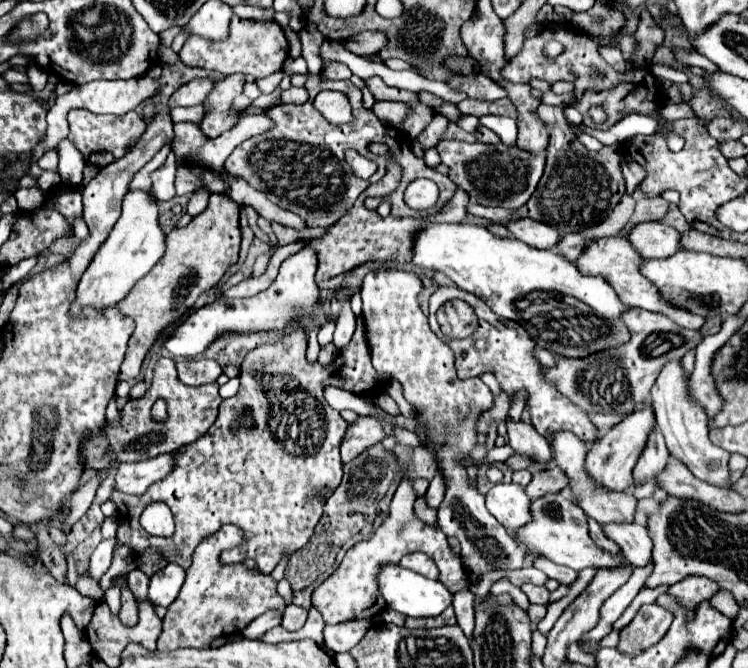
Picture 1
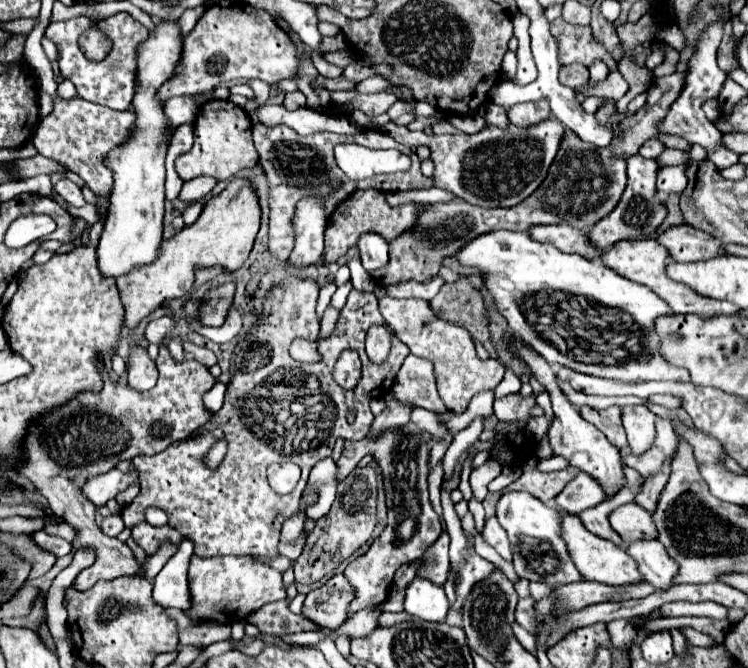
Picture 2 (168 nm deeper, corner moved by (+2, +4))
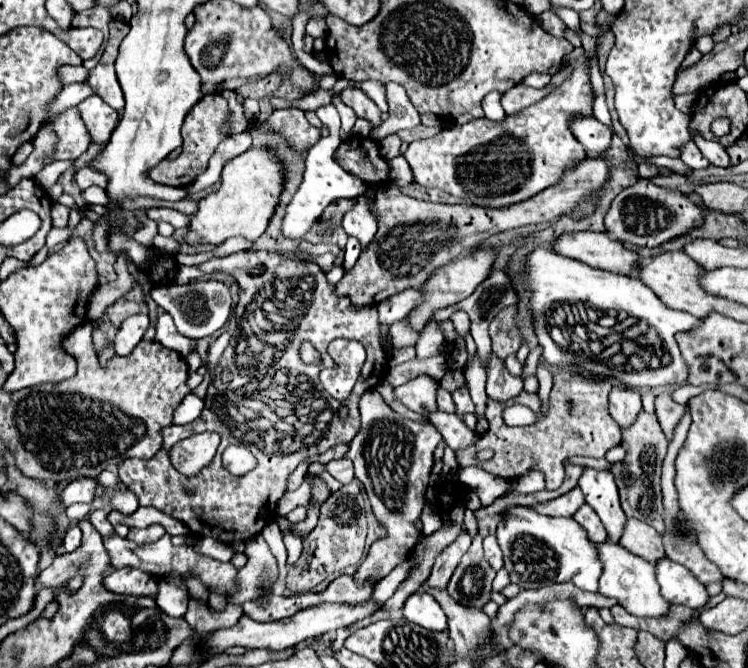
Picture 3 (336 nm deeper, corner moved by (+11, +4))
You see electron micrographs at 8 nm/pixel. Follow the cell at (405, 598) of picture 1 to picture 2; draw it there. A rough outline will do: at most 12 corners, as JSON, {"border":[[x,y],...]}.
{"border":[[428,579],[406,589],[404,611],[442,623],[446,593]]}

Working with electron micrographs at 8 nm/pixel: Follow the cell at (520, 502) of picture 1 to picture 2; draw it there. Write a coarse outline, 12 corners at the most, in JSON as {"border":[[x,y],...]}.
{"border":[[530,493],[500,497],[518,577],[582,581],[562,517]]}

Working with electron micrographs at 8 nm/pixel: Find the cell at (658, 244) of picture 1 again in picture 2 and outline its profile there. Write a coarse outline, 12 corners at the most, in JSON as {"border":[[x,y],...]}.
{"border":[[690,225],[664,231],[658,243],[674,261],[726,255],[722,241]]}

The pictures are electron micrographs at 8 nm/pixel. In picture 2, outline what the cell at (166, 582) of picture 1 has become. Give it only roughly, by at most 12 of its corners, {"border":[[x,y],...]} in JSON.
{"border":[[194,545],[178,553],[154,579],[154,601],[190,609],[188,563]]}

